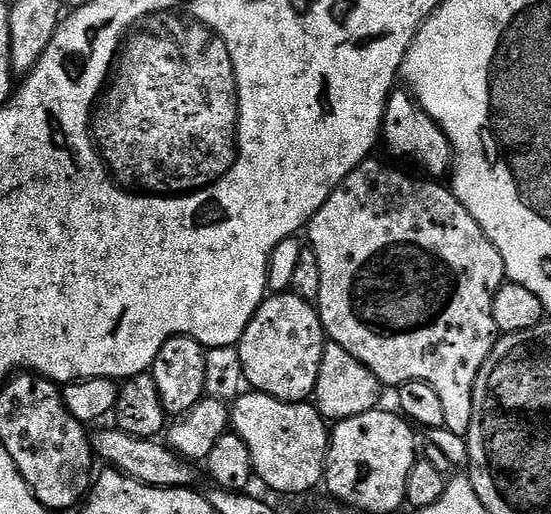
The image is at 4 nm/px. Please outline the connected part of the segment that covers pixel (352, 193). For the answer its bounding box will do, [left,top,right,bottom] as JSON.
[307,160,506,436]

